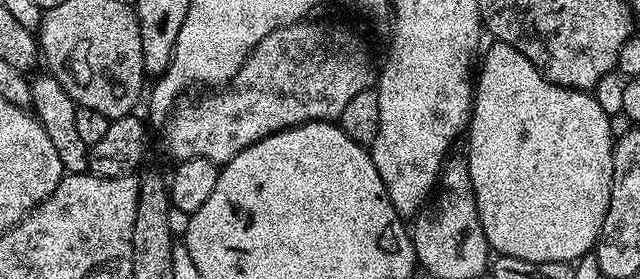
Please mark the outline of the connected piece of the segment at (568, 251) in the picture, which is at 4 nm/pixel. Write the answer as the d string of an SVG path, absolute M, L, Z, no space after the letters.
M492 41L491 47L486 50L481 58L481 65L477 70L477 81L473 86L473 105L471 108L471 121L469 123L469 129L465 134L465 142L467 138L467 154L465 153L465 161L469 168L469 176L471 177L471 183L473 184L473 192L475 193L475 199L477 200L477 212L481 216L481 228L485 228L485 236L487 237L488 247L496 255L504 254L505 256L517 256L517 260L561 260L562 262L574 263L575 258L579 258L582 254L590 255L593 247L599 240L599 233L601 232L601 224L605 220L605 212L609 208L609 196L611 195L611 185L613 184L613 156L611 155L611 148L613 145L613 133L611 134L611 122L607 119L607 114L603 111L603 106L594 97L596 96L591 92L584 92L582 90L570 90L564 86L558 86L553 84L541 73L537 67L530 62L521 52L517 52L517 48L513 48L509 44L504 42Z

